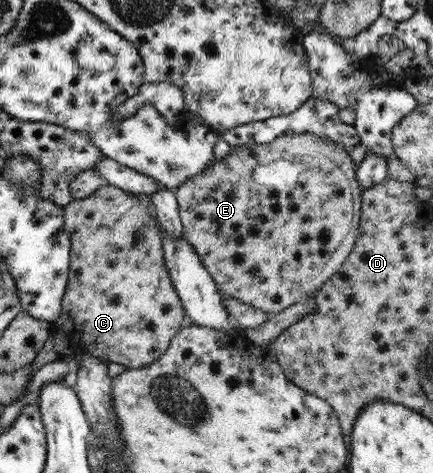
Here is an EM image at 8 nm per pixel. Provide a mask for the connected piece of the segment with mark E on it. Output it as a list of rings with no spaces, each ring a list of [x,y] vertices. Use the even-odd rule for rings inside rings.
[[[281,134],[273,138],[272,142],[257,144],[245,144],[235,146],[229,154],[225,154],[222,160],[215,160],[205,170],[187,178],[185,182],[173,189],[174,198],[178,205],[178,217],[182,226],[182,234],[186,243],[197,255],[201,265],[215,283],[216,289],[223,295],[237,299],[249,307],[261,310],[268,316],[285,311],[295,302],[304,300],[317,292],[335,273],[345,259],[350,255],[353,248],[360,220],[360,195],[361,187],[355,179],[357,165],[351,161],[349,152],[337,142],[331,142],[315,134]]]

